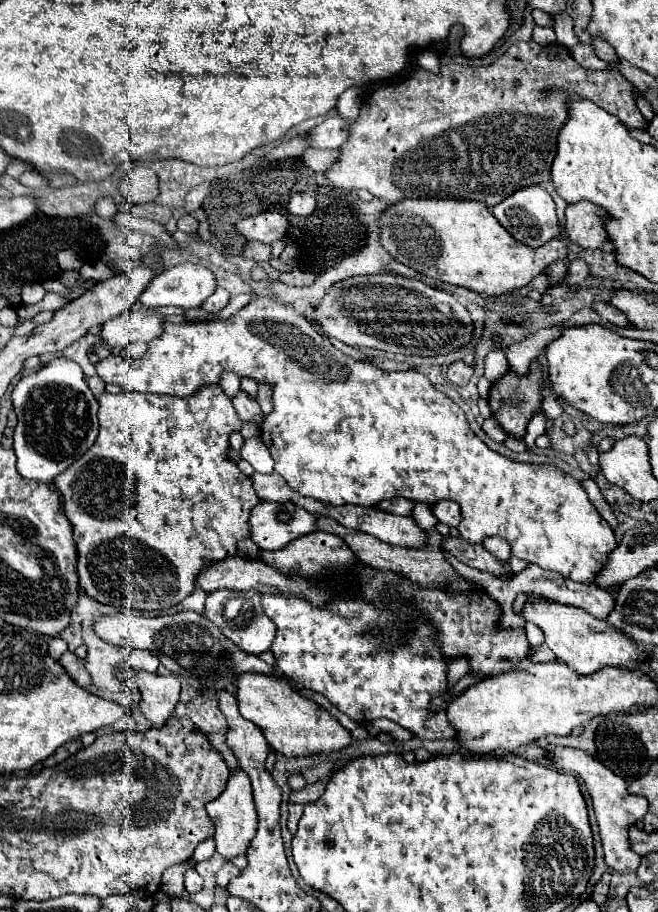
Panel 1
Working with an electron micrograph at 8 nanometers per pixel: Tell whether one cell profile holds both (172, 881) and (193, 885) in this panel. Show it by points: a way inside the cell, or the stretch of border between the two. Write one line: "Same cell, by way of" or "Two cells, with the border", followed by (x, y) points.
Two cells, with the border (186, 894), (185, 885), (183, 884), (184, 875), (186, 874), (186, 871), (189, 871), (191, 868), (195, 868)

